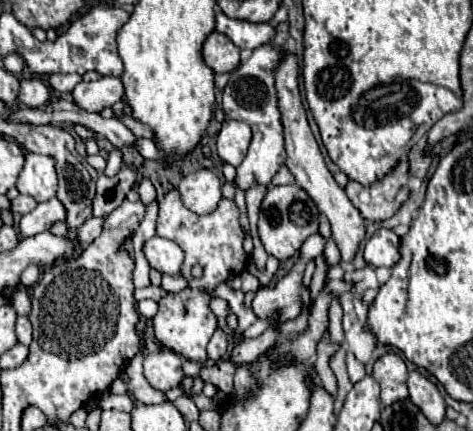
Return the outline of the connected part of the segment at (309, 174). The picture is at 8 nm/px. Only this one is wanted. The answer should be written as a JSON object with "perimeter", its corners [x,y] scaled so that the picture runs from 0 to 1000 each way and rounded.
{"perimeter":[[[596,111],[596,139],[584,158],[584,209],[588,209],[588,251],[592,251],[592,278],[600,297],[600,339],[605,339],[605,385],[617,399],[626,427],[634,427],[651,455],[668,469],[672,487],[689,497],[689,506],[702,520],[702,557],[719,575],[723,603],[740,608],[757,580],[761,557],[770,552],[770,506],[761,492],[748,483],[748,473],[736,464],[732,445],[710,427],[702,399],[689,390],[677,339],[651,292],[647,260],[634,232],[634,209],[630,209],[630,144],[626,125],[617,125],[609,111]]]}

